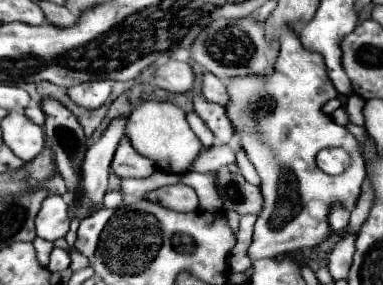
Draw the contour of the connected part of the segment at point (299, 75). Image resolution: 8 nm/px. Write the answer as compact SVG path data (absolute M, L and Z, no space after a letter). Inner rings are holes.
M291 27L281 31L279 43L281 51L271 75L245 75L227 79L225 83L229 91L229 103L225 105L227 117L233 123L239 147L261 177L265 199L249 247L251 259L275 257L285 251L319 245L329 233L327 215L331 205L339 201L347 209L353 209L367 177L365 161L357 151L353 135L323 113L323 105L337 99L339 93L333 91L333 83L327 79L329 75L325 73L321 55L305 51L299 35ZM333 147L345 149L351 157L351 165L341 175L327 175L315 163L321 149Z

